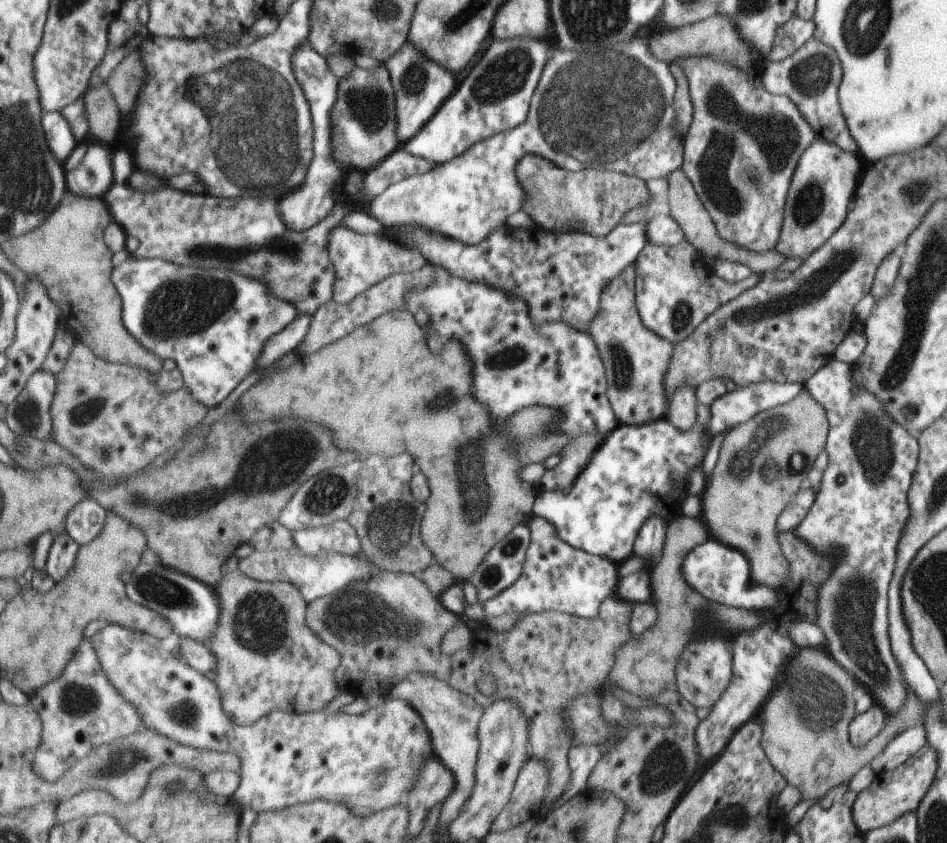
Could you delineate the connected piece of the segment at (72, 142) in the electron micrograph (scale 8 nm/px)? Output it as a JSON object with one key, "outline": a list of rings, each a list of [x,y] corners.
{"outline":[[[64,111],[45,113],[43,125],[46,136],[49,137],[50,148],[56,154],[56,160],[68,160],[80,143]]]}

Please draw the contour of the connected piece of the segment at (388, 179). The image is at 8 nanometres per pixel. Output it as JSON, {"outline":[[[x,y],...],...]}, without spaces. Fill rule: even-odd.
{"outline":[[[400,146],[370,172],[366,172],[366,188],[362,188],[362,196],[358,196],[358,198],[374,202],[376,196],[380,196],[390,184],[400,182],[400,180],[410,178],[410,176],[428,174],[436,166],[436,162],[416,158]]]}

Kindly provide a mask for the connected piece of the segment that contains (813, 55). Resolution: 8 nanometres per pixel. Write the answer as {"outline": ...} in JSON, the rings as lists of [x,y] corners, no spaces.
{"outline":[[[811,37],[796,52],[784,60],[769,61],[763,74],[762,83],[770,94],[787,96],[800,111],[812,127],[816,135],[829,140],[846,152],[860,153],[860,146],[856,138],[846,128],[846,121],[840,106],[838,91],[843,70],[840,68],[840,57],[834,48],[830,48],[824,41]]]}

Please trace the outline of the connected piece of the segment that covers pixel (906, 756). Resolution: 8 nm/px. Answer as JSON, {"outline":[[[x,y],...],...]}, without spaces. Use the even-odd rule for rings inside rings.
{"outline":[[[912,726],[904,732],[900,732],[898,736],[894,736],[893,742],[870,763],[870,766],[875,770],[876,775],[900,767],[906,760],[912,759],[927,744],[928,732],[926,728]]]}

